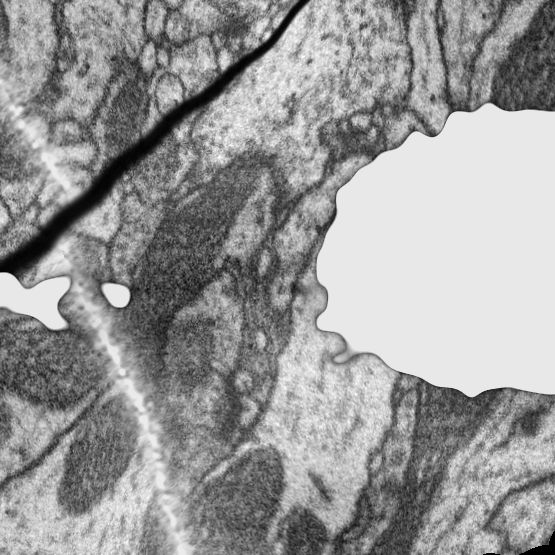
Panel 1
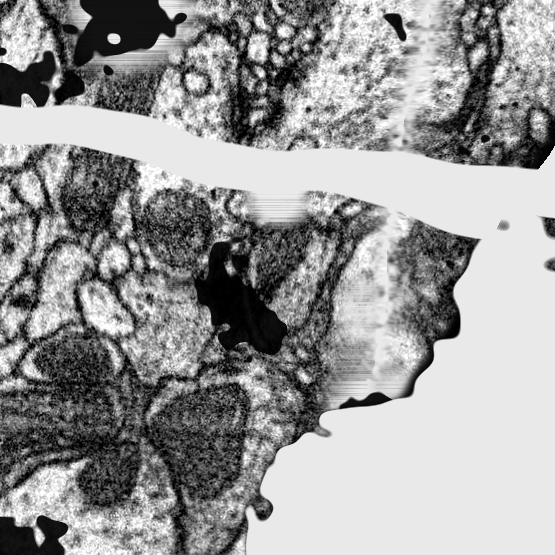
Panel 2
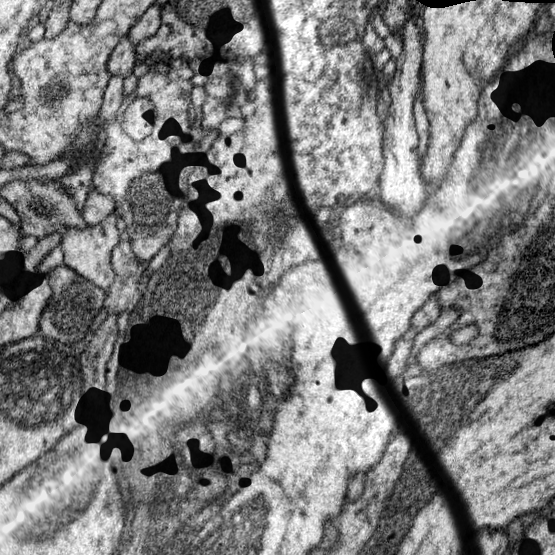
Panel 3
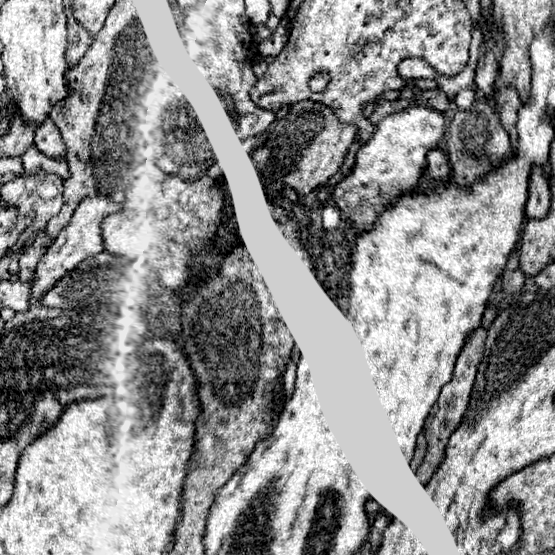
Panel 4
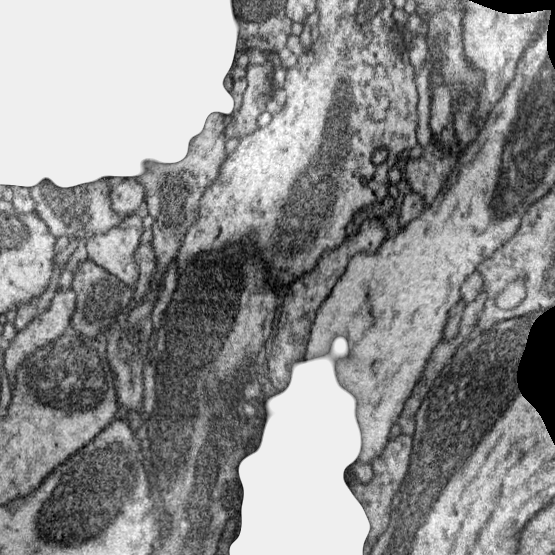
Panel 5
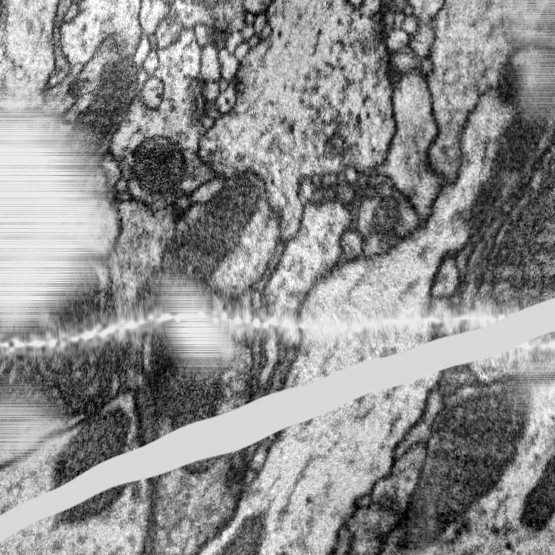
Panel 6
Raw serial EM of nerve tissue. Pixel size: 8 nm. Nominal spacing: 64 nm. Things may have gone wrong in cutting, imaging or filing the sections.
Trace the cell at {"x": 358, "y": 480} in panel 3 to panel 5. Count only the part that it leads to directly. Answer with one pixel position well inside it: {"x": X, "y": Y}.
{"x": 364, "y": 472}

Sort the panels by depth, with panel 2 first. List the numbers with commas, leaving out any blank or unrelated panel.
2, 4, 6, 1, 3, 5

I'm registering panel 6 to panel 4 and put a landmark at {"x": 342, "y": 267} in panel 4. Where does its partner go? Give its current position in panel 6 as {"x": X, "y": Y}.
{"x": 283, "y": 360}

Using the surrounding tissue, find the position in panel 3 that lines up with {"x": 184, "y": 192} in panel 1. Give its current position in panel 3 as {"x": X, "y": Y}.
{"x": 180, "y": 240}

